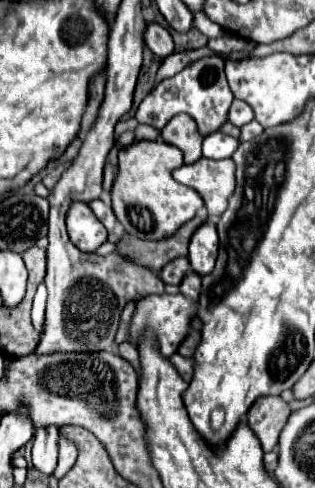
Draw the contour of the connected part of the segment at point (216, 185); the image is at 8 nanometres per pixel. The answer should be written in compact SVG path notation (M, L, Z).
M201 157L197 163L183 165L183 167L175 169L173 171L173 179L179 181L181 185L187 185L187 187L195 189L203 197L209 217L221 217L223 211L227 209L229 197L235 193L235 163L231 159L219 159L219 161L215 161L215 159Z

